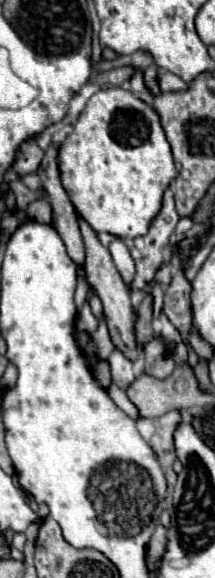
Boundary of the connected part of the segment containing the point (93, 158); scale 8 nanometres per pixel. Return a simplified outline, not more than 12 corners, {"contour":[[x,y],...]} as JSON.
{"contour":[[121,87],[59,147],[93,231],[147,233],[177,177],[157,111]]}

